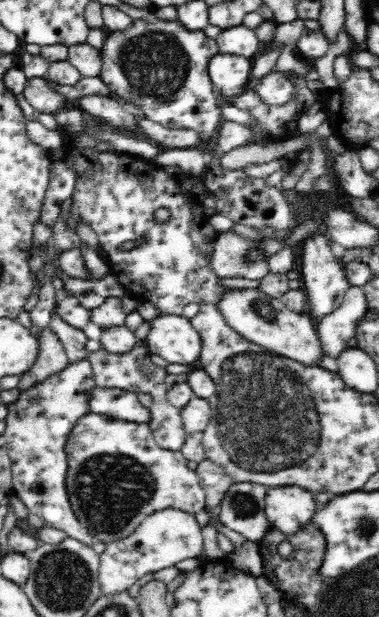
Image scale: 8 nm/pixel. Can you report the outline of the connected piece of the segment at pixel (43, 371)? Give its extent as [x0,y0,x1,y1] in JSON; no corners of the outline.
[17,327,70,391]

